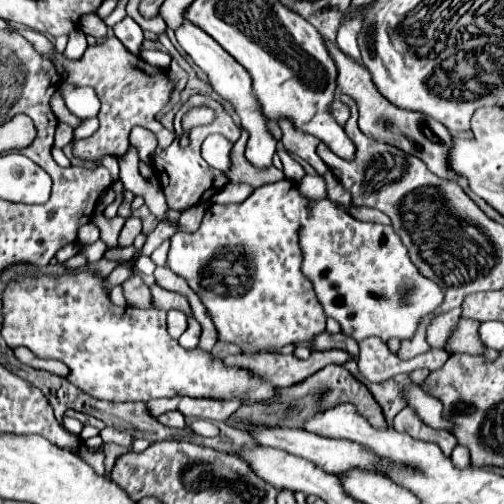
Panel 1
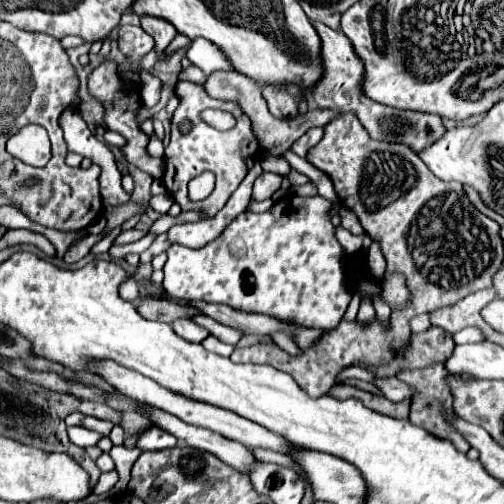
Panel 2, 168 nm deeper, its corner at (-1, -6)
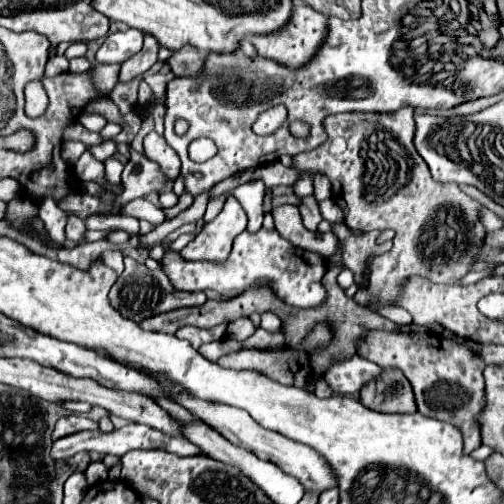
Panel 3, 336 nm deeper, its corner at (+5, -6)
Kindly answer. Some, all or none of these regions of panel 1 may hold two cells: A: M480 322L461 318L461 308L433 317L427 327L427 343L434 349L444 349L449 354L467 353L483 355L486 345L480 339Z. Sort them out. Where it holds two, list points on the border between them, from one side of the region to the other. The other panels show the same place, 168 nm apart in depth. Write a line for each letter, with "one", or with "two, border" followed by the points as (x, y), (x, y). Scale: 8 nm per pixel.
A: two, border (460, 317), (452, 333), (443, 348)

